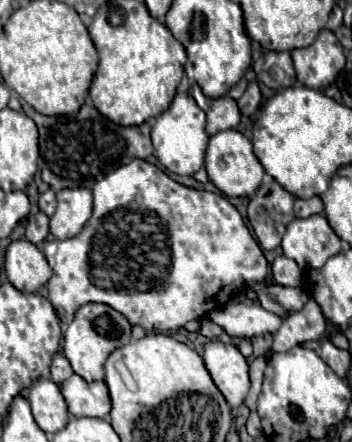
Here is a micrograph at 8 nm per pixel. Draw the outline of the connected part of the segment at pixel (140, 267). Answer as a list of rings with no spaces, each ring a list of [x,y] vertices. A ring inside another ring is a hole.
[[[132,159],[128,165],[118,167],[116,171],[108,173],[104,179],[100,179],[94,189],[94,213],[88,219],[88,223],[84,225],[82,233],[78,233],[76,237],[70,239],[52,239],[52,241],[44,241],[42,243],[42,251],[54,271],[54,275],[50,277],[50,281],[46,283],[48,287],[48,299],[56,309],[56,315],[62,323],[70,323],[74,319],[74,313],[78,311],[78,307],[86,305],[86,303],[106,303],[112,309],[120,311],[132,325],[142,325],[146,331],[158,331],[158,333],[174,333],[180,327],[184,327],[188,321],[202,317],[206,313],[210,313],[212,309],[220,307],[220,305],[228,305],[244,287],[248,287],[250,283],[264,283],[268,277],[268,261],[260,249],[260,245],[252,239],[248,227],[242,221],[242,215],[238,213],[238,209],[222,195],[222,193],[210,193],[210,191],[202,191],[202,189],[192,189],[186,185],[180,185],[178,181],[170,179],[162,169],[158,169],[156,165],[144,161],[144,159]]]

